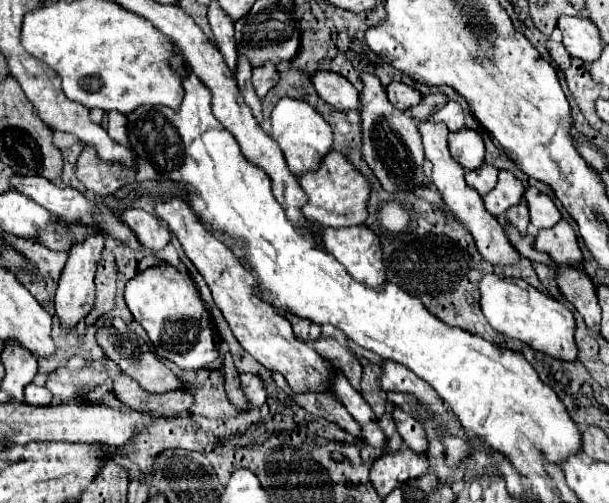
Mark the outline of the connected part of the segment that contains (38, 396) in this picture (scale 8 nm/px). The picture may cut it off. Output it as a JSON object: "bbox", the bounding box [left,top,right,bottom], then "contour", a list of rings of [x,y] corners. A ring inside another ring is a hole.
{"bbox":[24,383,52,405],"contour":[[[30,383],[24,389],[24,401],[28,405],[50,405],[52,403],[52,393],[46,387],[38,387],[38,385]]]}

